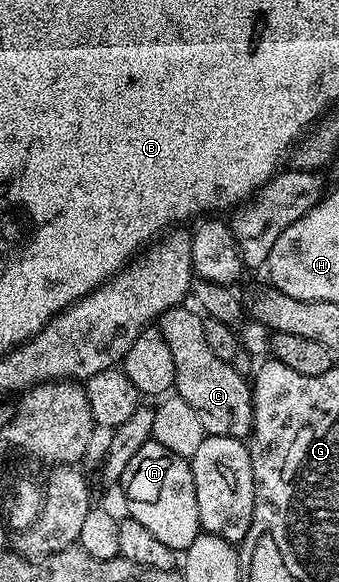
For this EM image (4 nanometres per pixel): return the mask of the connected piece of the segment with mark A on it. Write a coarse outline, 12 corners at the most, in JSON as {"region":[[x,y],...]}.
{"region":[[145,442],[125,513],[185,552],[202,525],[187,459]]}

